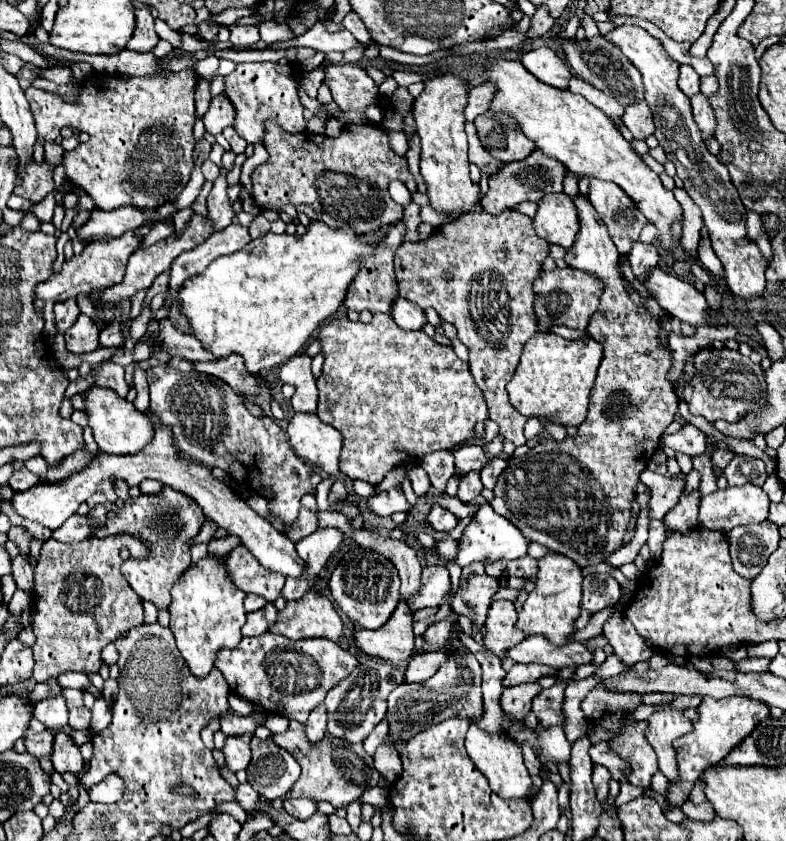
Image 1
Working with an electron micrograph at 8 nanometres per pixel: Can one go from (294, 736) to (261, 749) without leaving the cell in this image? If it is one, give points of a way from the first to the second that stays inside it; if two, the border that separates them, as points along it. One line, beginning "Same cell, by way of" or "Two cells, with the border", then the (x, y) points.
Two cells, with the border (272, 736), (275, 742)

